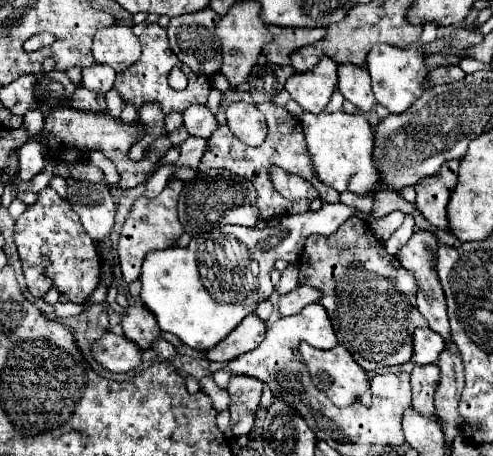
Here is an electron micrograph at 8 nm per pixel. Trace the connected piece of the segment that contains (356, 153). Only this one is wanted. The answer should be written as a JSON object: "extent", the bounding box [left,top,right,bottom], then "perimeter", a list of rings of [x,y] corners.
{"extent":[303,113,379,195],"perimeter":[[[303,113],[303,133],[307,139],[307,151],[311,155],[313,173],[319,181],[341,191],[357,195],[369,195],[379,185],[379,173],[373,161],[373,129],[365,115],[337,113]]]}

